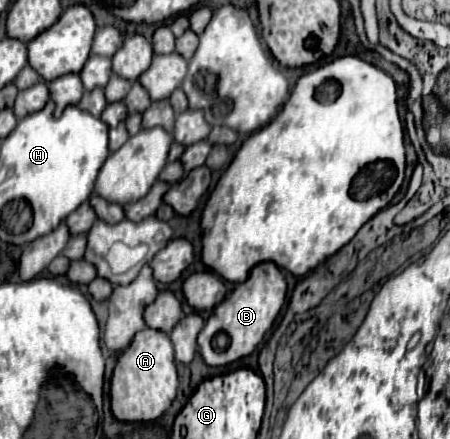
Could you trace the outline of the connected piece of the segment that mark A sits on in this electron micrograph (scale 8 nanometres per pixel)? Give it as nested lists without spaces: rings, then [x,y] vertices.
[[[152,328],[140,330],[132,344],[118,358],[110,384],[112,412],[122,422],[148,422],[160,418],[176,398],[178,374],[174,366],[172,342],[164,332]]]

